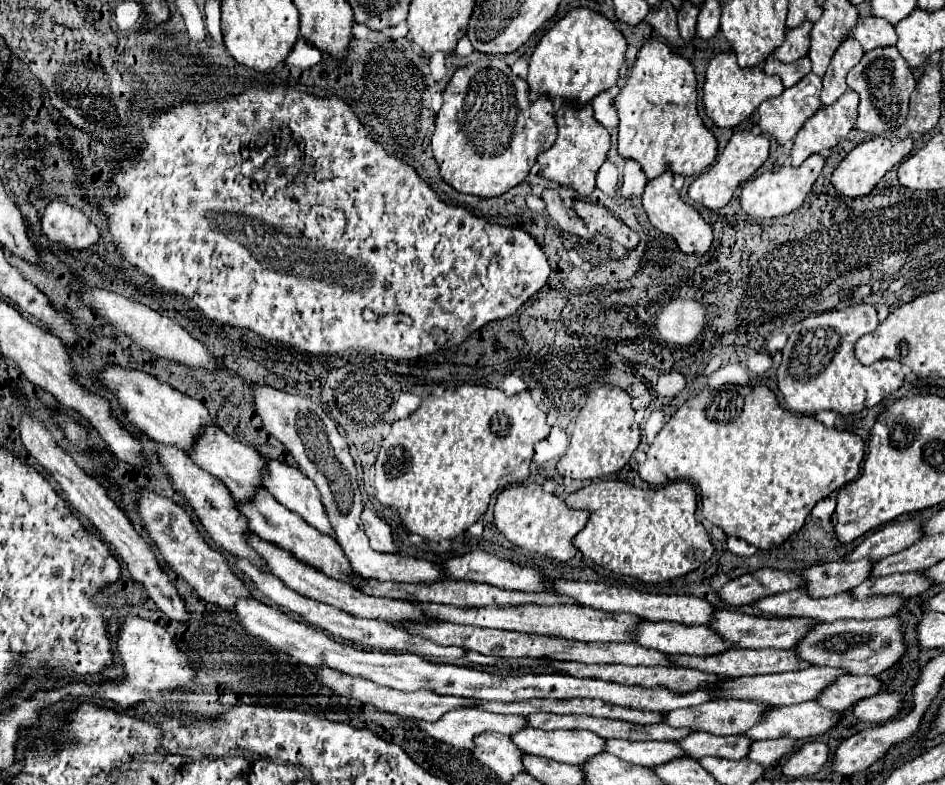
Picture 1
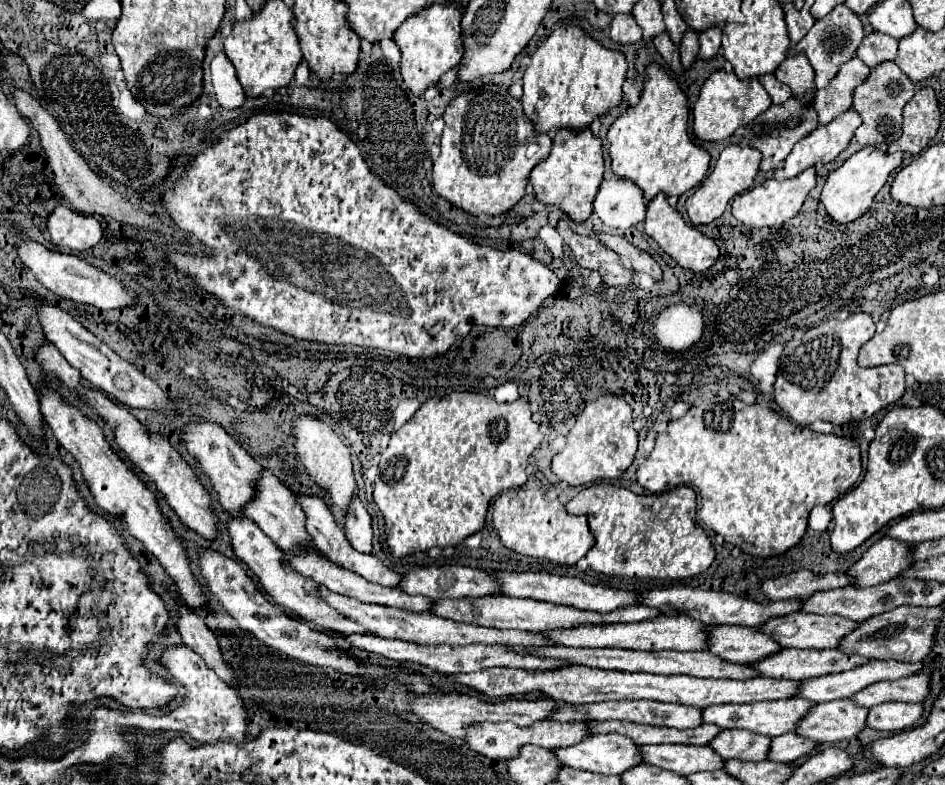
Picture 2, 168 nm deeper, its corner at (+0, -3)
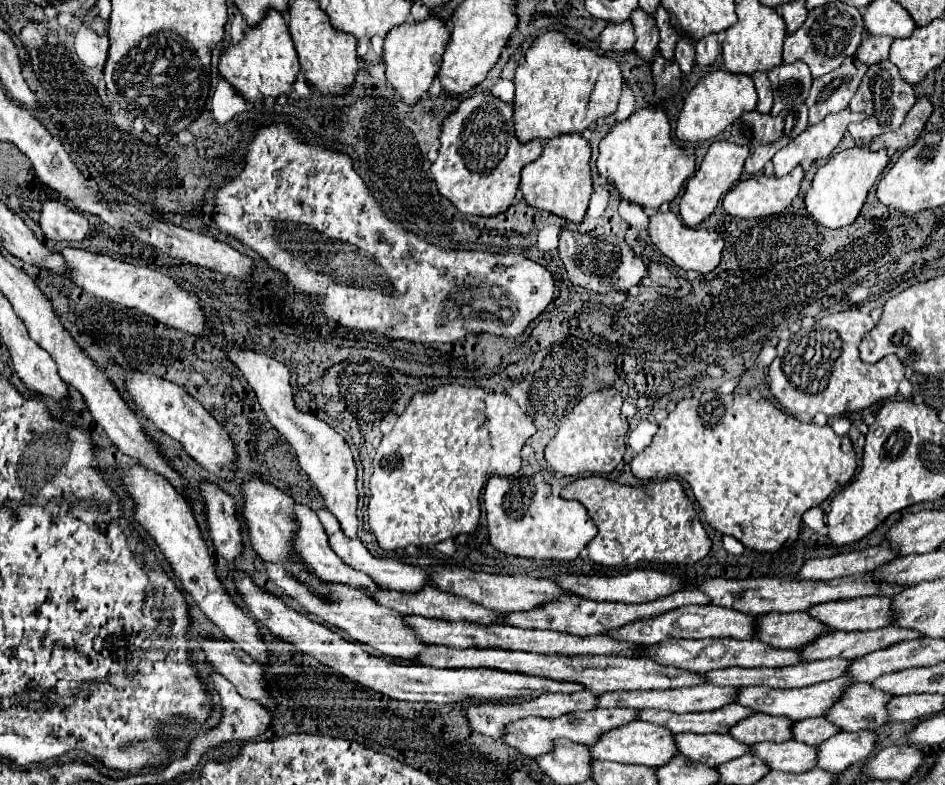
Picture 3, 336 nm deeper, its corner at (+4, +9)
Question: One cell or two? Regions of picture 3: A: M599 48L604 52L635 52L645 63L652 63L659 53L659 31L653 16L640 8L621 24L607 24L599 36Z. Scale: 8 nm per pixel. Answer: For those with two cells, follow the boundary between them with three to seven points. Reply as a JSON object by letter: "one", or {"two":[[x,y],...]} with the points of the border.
{"A":{"two":[[629,18],[634,36],[633,50]]}}

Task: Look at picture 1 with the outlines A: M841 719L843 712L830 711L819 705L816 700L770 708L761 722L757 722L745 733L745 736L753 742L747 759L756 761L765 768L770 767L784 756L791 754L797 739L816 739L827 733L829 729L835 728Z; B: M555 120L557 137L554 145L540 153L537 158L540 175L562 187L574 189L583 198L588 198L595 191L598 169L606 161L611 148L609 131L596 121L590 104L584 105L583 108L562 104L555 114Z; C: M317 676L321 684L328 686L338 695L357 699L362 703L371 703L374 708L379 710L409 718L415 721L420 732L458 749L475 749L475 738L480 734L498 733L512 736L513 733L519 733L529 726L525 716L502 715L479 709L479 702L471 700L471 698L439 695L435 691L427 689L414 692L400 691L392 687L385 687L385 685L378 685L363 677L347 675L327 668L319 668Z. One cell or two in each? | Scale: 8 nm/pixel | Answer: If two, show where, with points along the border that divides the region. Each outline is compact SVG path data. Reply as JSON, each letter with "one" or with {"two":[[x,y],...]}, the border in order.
{"A":{"two":[[795,740],[791,737],[782,736],[758,739],[753,742]]},"B":"one","C":{"two":[[478,708],[456,707],[448,710],[434,721],[414,720]]}}

